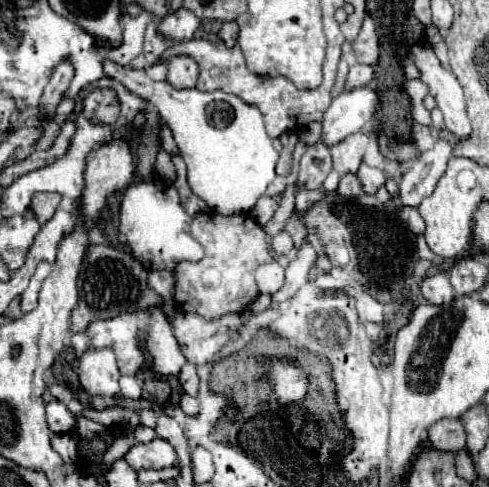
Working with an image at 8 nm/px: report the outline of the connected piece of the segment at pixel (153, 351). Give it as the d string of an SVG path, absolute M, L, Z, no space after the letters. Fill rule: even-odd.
M148 309L148 315L150 325L146 329L146 349L152 355L152 369L160 375L178 375L182 365L186 363L186 357L182 355L170 323L166 317L160 317L156 309Z

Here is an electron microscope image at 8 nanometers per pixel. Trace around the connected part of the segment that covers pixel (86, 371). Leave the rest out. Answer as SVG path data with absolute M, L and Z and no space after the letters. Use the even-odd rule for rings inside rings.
M86 349L78 357L78 377L92 397L114 397L118 395L118 365L116 365L116 353L112 349Z

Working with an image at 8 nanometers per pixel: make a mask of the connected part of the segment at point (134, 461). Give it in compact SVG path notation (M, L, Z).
M152 439L148 443L138 443L124 457L136 471L142 469L164 469L178 463L178 455L174 447L166 439Z

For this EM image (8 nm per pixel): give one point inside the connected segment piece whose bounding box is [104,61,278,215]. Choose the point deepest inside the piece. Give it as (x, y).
(230, 158)

